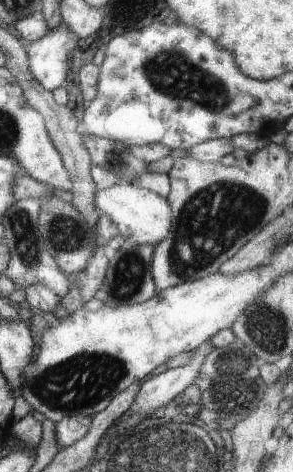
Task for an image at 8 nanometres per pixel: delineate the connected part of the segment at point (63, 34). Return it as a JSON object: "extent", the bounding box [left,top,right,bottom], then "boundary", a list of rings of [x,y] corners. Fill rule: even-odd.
{"extent":[26,22,78,91],"boundary":[[[60,22],[58,28],[28,45],[26,60],[33,82],[40,89],[54,91],[64,85],[67,56],[76,55],[78,38]]]}

